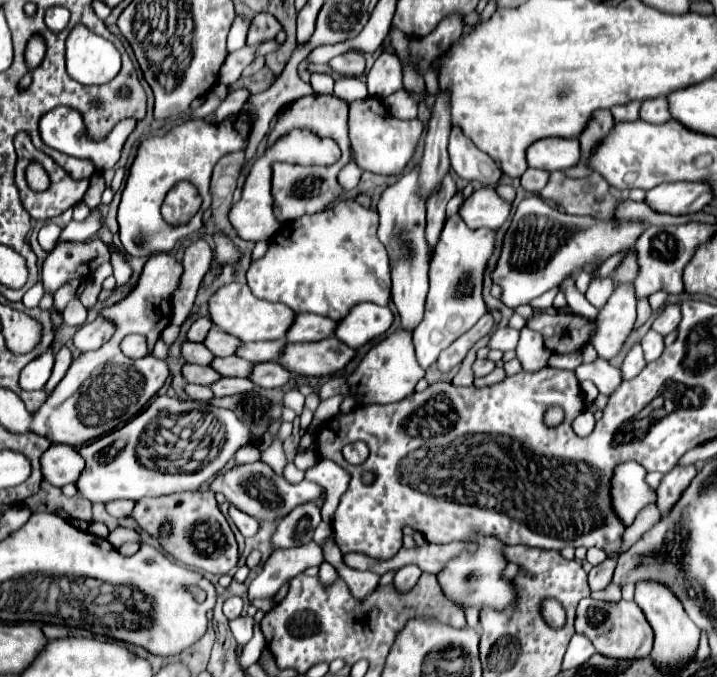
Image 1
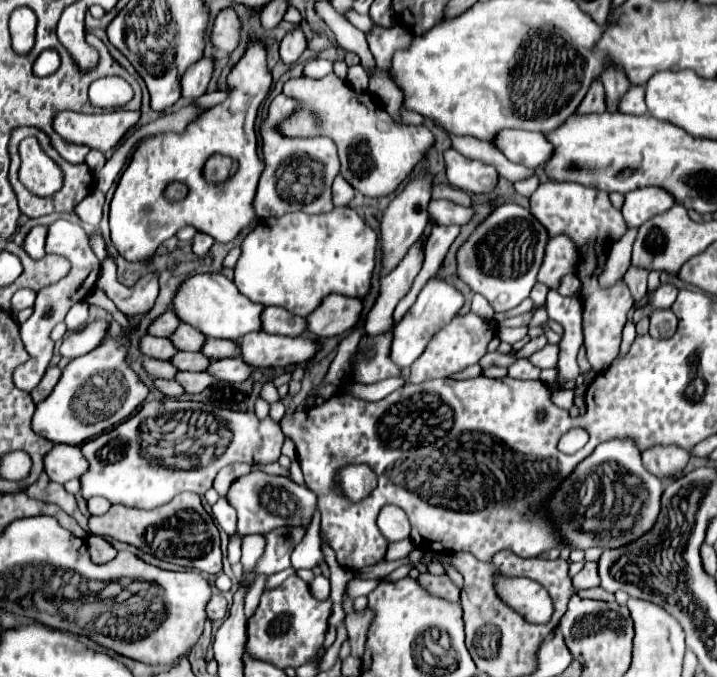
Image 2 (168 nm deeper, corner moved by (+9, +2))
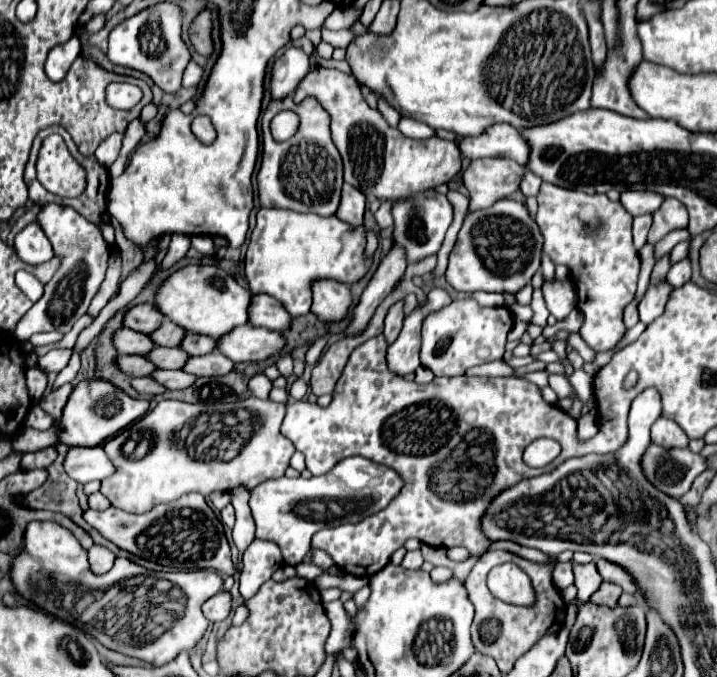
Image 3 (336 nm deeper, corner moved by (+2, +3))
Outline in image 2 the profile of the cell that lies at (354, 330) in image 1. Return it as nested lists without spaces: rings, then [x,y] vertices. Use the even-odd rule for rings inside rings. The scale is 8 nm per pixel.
[[[330,293],[330,297],[324,297],[322,305],[314,309],[306,317],[308,331],[320,337],[334,337],[352,331],[358,325],[362,311],[362,301],[346,295]]]

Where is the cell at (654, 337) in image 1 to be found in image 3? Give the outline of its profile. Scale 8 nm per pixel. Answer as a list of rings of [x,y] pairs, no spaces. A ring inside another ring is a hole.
[[[663,282],[661,286],[649,286],[645,298],[643,298],[641,304],[639,304],[639,318],[641,318],[641,322],[649,324],[649,322],[653,322],[657,316],[661,316],[669,294],[671,294],[671,288],[669,288],[669,284],[665,284],[665,282]]]

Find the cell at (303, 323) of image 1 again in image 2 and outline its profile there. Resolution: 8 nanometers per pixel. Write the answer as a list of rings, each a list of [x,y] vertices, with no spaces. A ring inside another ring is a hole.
[[[264,307],[262,311],[262,331],[274,335],[298,337],[306,331],[306,319],[288,313],[282,307]]]

